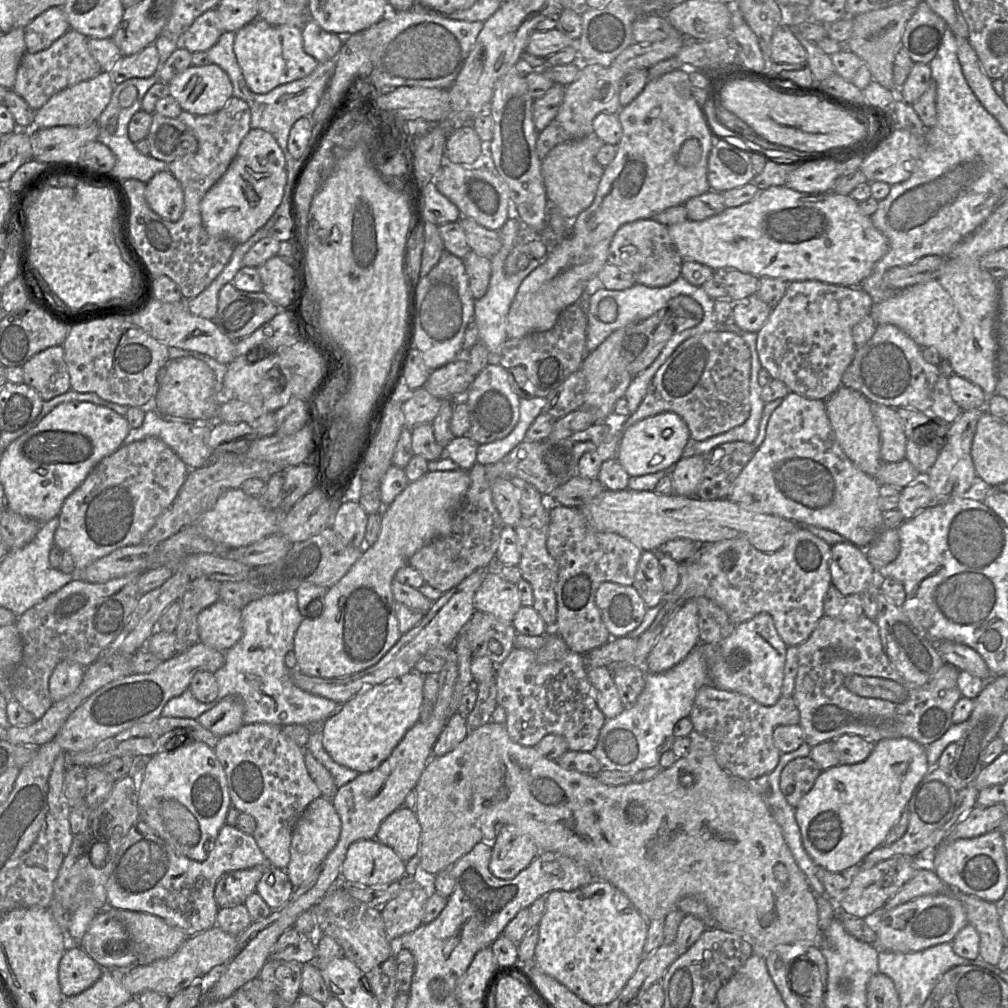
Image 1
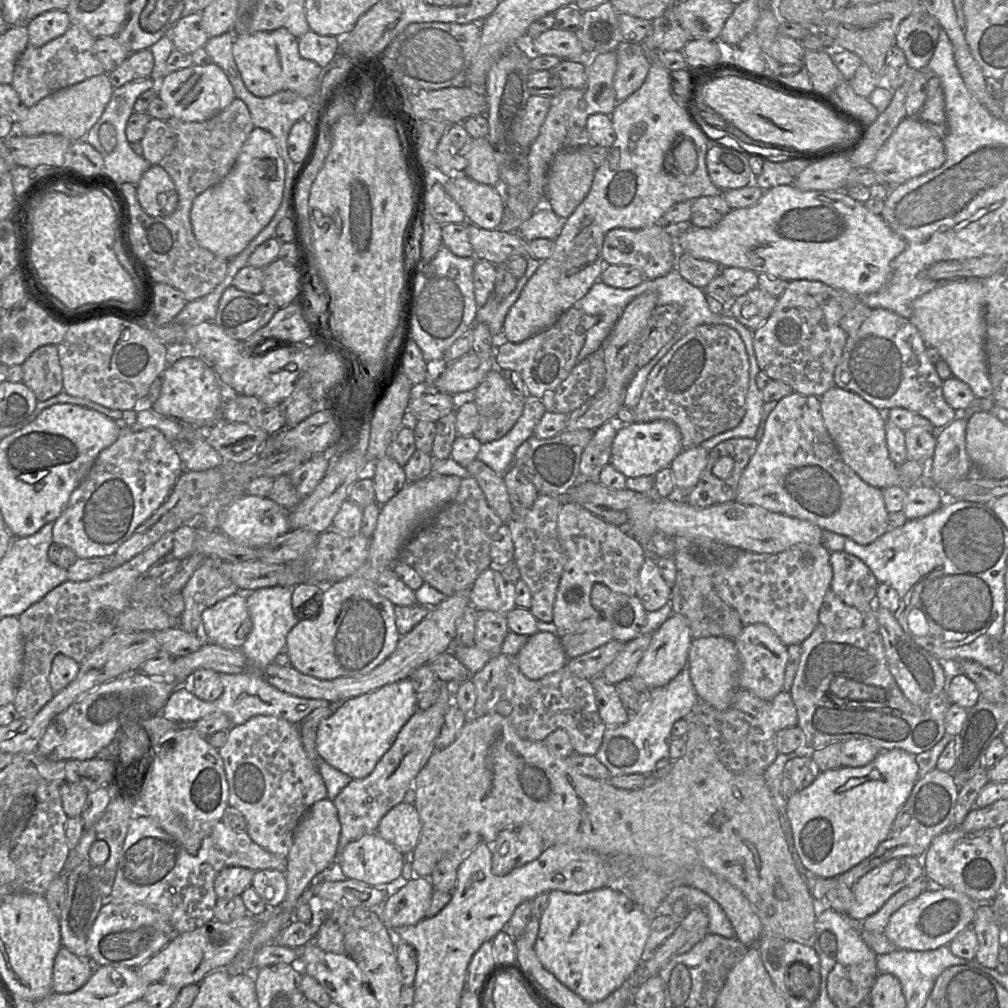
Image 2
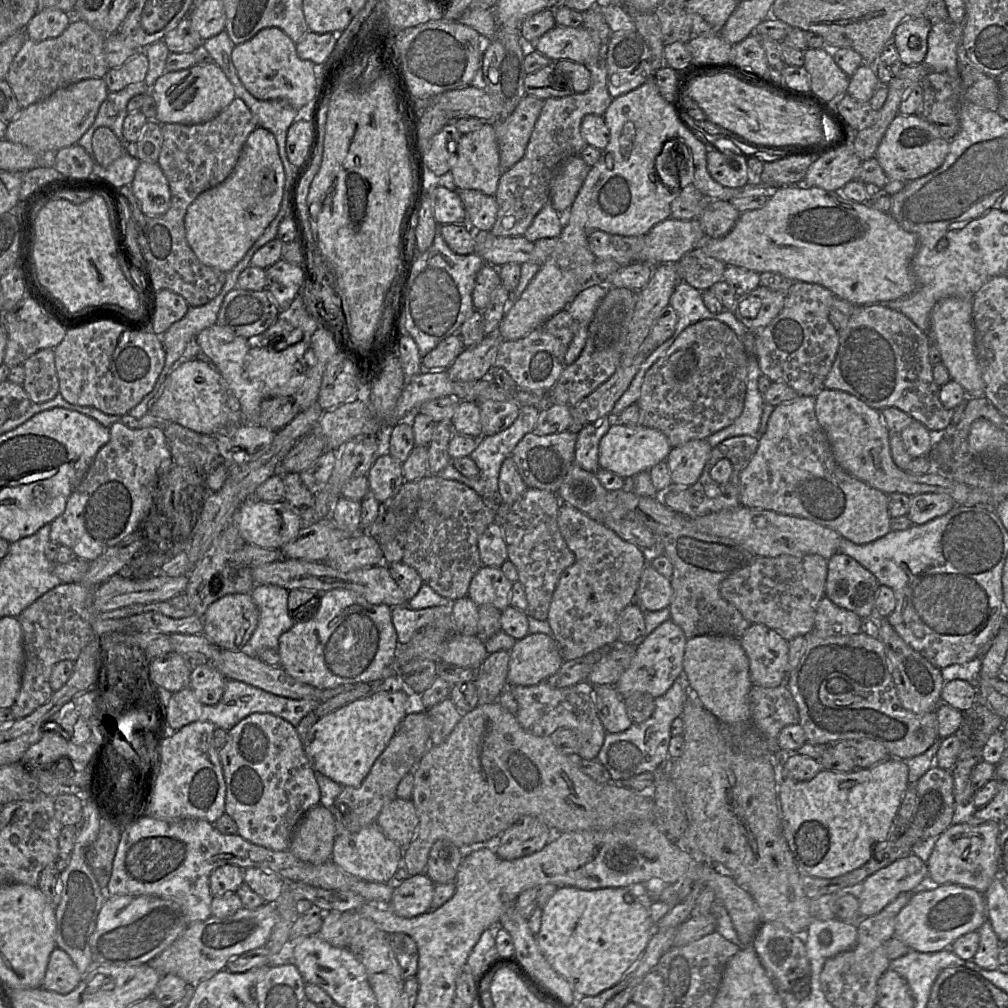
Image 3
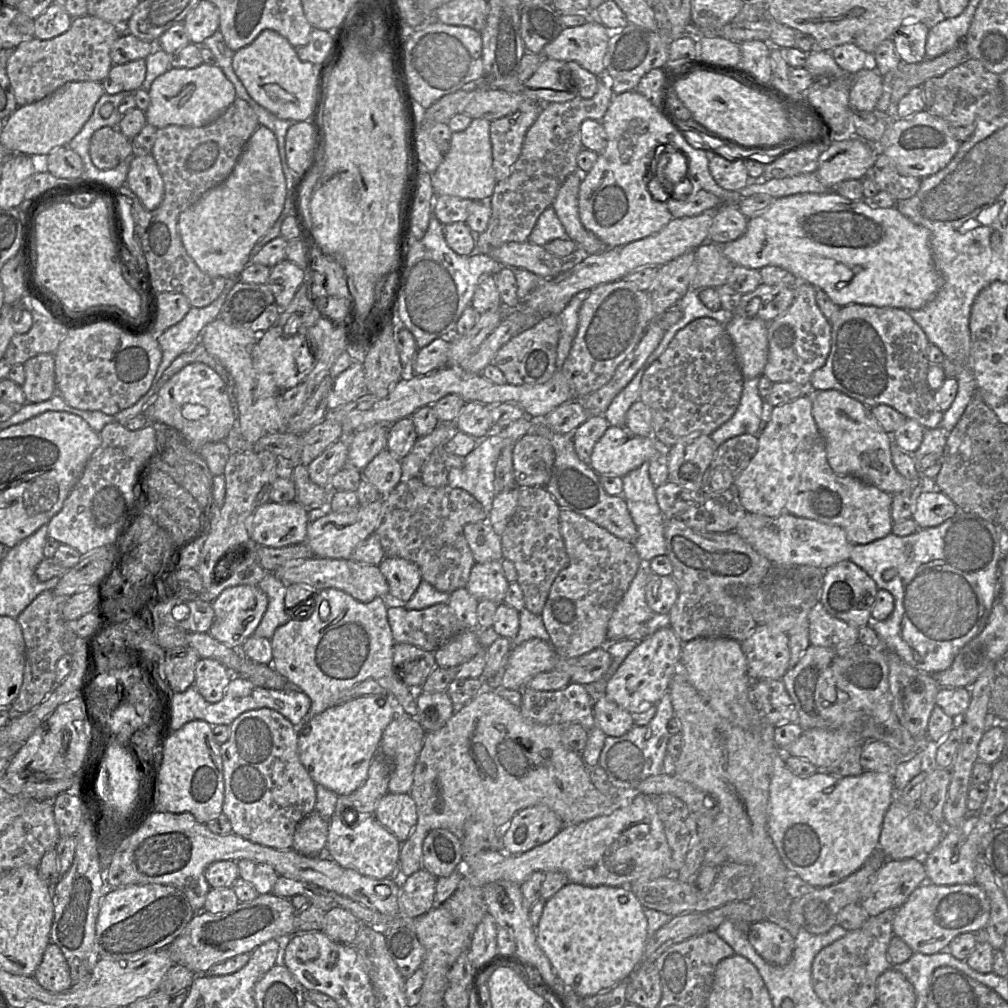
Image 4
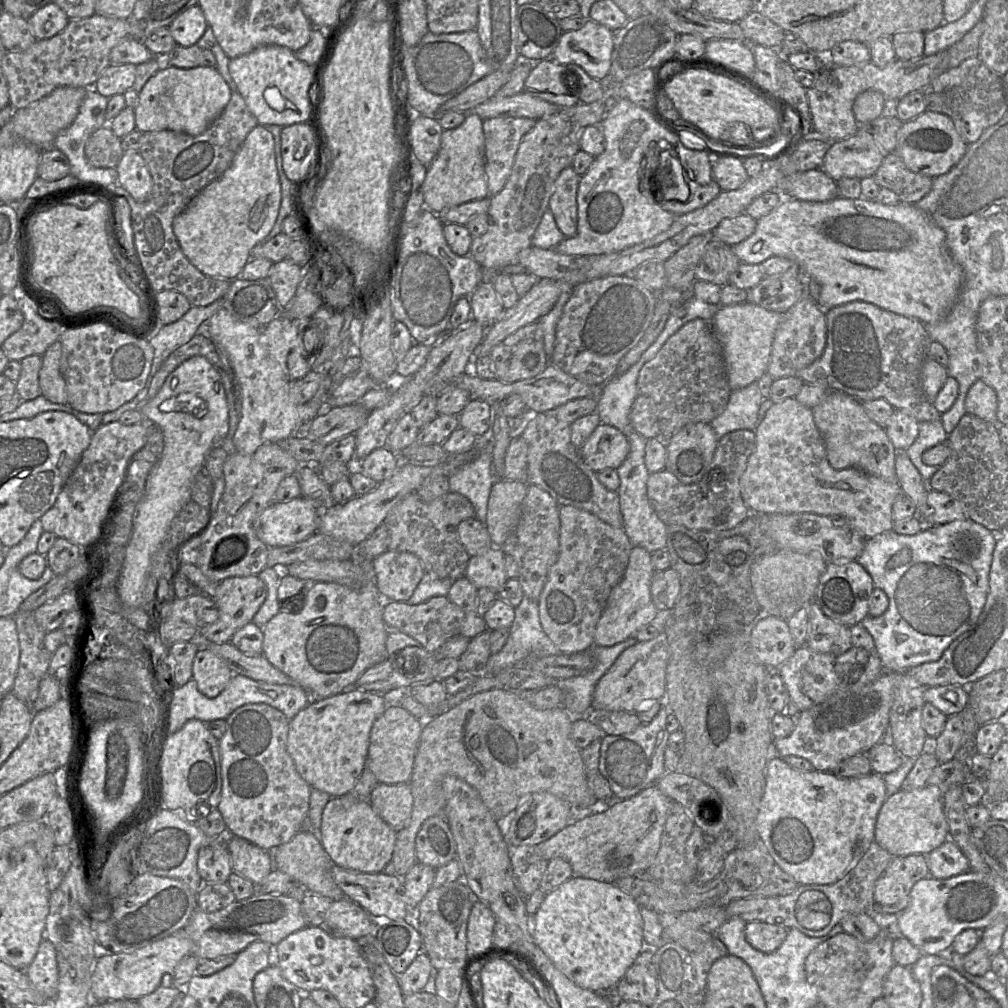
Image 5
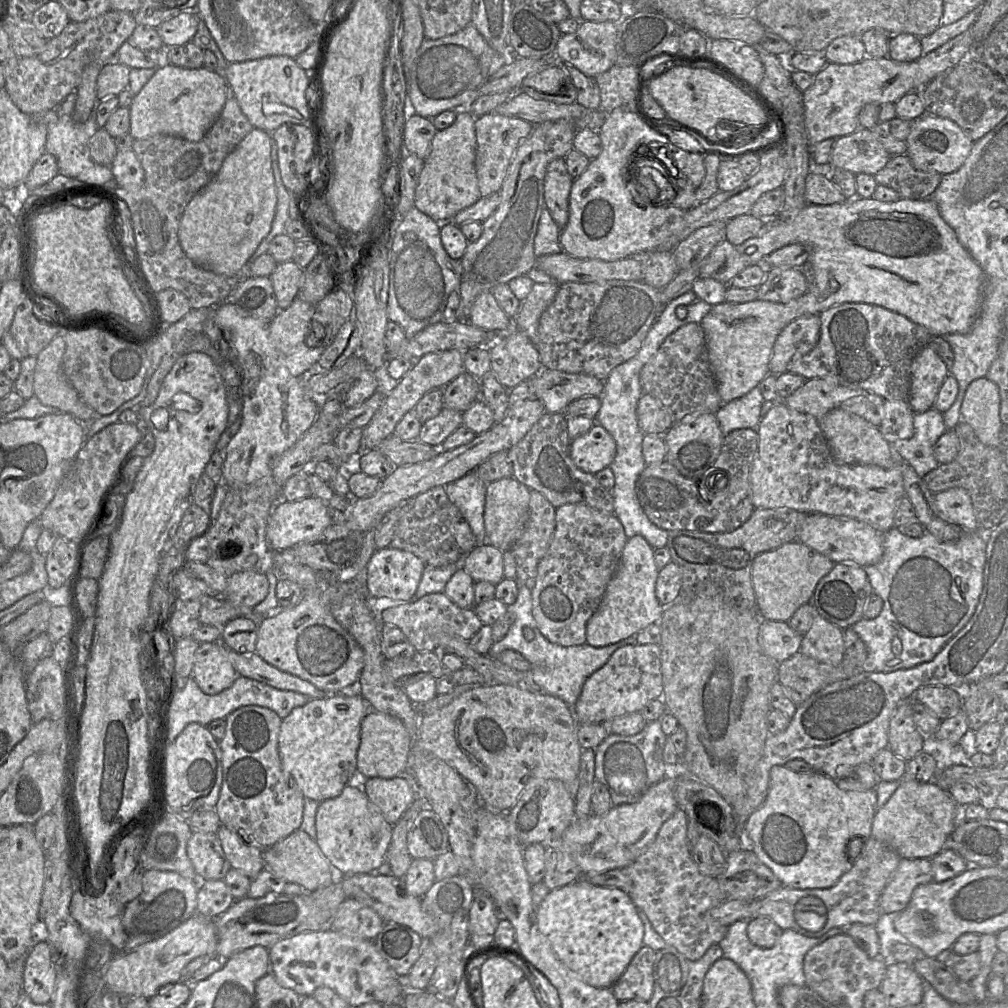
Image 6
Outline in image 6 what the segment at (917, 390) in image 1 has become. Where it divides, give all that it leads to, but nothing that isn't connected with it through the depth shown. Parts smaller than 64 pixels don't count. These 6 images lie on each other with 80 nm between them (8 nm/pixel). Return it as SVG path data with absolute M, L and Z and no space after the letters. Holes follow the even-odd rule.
M866 303L836 305L819 314L819 317L821 327L817 345L808 354L790 362L787 372L800 375L805 380L822 379L832 385L862 389L880 396L884 400L908 400L912 362L933 337L925 327L903 315Z

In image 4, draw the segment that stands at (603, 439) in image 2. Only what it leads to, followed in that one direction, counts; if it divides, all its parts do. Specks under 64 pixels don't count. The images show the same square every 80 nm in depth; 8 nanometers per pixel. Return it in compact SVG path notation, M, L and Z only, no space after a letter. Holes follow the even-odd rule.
M603 415L589 417L570 434L575 451L584 463L590 464L593 448L609 426Z

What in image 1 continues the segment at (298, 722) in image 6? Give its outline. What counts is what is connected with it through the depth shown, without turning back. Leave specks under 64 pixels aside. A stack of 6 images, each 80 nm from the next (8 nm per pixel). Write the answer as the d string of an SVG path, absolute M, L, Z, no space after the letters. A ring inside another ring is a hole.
M412 671L383 684L367 687L339 706L322 725L323 747L338 764L359 774L376 769L420 718L425 675Z

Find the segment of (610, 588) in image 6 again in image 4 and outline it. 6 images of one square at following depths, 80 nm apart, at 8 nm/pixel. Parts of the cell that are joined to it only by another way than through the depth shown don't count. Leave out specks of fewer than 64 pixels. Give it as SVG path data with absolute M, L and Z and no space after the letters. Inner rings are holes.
M643 562L627 592L617 604L607 629L608 643L626 639L639 623L646 623L654 612L646 602L645 588L651 573L649 562Z

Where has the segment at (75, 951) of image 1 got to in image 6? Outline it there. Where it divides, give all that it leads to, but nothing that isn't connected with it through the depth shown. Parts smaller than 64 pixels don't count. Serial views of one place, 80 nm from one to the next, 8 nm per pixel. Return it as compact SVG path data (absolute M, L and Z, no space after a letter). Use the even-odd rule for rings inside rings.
M35 941L23 968L23 993L35 1004L49 1003L55 982L50 947L47 941Z

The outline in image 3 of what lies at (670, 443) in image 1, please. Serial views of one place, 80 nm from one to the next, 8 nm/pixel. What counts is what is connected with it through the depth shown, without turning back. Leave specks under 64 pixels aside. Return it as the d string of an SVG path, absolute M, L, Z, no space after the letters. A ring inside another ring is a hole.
M613 423L599 445L599 467L624 478L649 471L659 462L666 461L672 447L666 435L645 426L626 426Z

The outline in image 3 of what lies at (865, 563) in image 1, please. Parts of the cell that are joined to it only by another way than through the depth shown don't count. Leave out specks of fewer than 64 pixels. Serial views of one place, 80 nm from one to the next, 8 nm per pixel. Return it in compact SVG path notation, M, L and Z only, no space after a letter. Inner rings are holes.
M840 551L828 560L825 596L860 618L874 611L879 585L870 571Z

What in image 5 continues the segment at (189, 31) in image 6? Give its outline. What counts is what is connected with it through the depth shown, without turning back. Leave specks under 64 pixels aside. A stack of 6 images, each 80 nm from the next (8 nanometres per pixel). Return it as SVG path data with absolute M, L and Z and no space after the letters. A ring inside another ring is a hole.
M199 5L192 6L168 26L177 46L192 46L203 36L208 24Z

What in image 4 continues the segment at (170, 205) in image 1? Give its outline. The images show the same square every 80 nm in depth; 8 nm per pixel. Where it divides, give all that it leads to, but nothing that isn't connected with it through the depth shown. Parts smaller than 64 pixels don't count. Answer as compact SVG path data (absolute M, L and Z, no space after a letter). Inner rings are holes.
M152 155L130 158L126 185L145 209L155 210L164 198L164 182Z

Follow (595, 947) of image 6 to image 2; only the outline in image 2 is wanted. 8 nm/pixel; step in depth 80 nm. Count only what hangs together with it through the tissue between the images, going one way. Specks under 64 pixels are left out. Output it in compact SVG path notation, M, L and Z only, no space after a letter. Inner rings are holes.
M611 887L580 894L553 890L549 895L534 945L539 960L588 1004L606 999L646 957L652 915Z

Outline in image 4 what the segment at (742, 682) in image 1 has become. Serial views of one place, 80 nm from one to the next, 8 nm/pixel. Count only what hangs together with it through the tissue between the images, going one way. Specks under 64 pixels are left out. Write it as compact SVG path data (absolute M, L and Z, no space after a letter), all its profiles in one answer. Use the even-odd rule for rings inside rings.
M759 624L741 645L752 681L781 680L790 668L789 637L784 632Z

